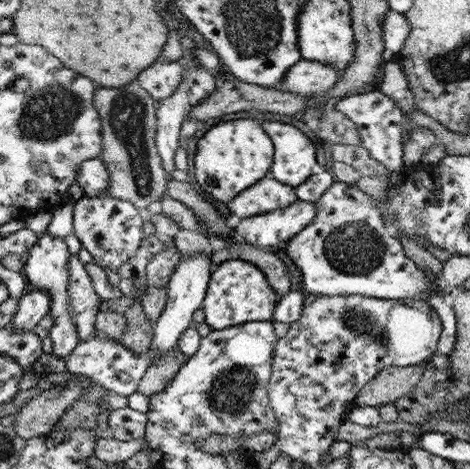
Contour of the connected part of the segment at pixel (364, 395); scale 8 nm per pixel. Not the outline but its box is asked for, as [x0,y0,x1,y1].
[356,366,423,406]

